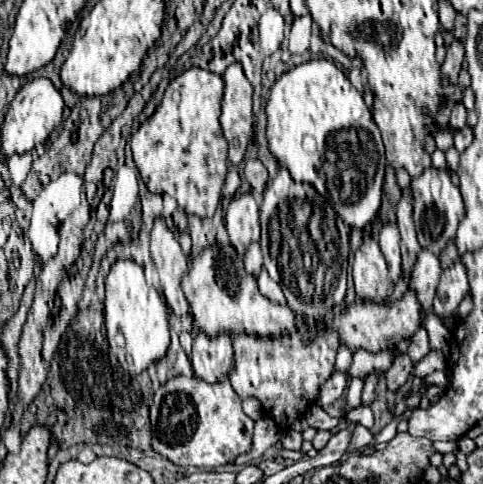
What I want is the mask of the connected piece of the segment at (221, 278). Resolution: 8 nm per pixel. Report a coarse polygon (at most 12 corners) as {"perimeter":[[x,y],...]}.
{"perimeter":[[231,245],[181,285],[195,331],[283,335],[301,319],[259,295]]}

